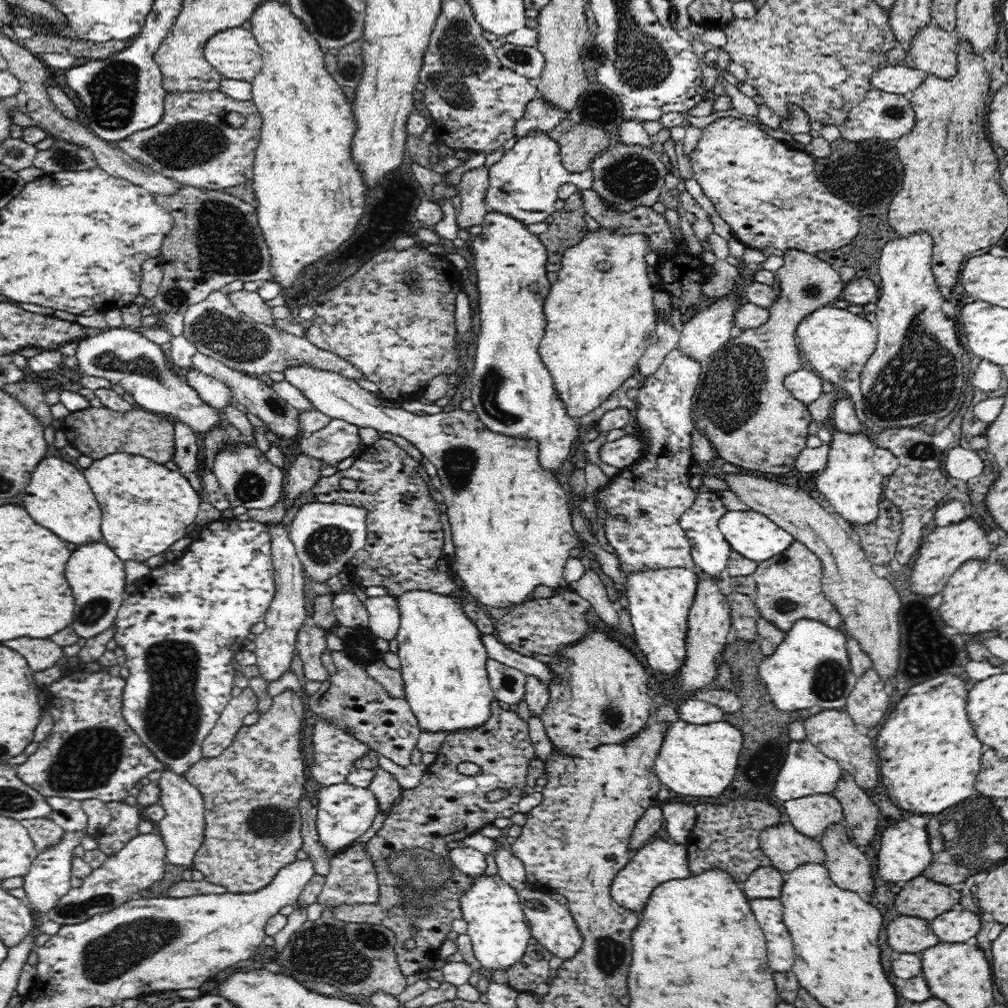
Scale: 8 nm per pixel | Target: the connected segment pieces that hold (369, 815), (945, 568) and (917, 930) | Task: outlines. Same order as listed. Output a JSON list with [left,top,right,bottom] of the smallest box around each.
[[316,783,378,853],[910,517,994,596],[888,916,940,952]]

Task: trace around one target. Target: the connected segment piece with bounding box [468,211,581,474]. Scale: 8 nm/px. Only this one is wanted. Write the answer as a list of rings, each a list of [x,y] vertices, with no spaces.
[[[487,211],[481,225],[482,232],[472,237],[468,244],[475,258],[480,309],[480,335],[471,372],[472,403],[478,417],[489,430],[513,438],[536,440],[540,465],[555,474],[567,460],[568,454],[572,454],[570,447],[579,436],[581,423],[579,419],[568,417],[565,402],[556,393],[552,375],[538,352],[546,328],[544,300],[551,288],[546,270],[548,251],[540,241],[541,236],[528,231],[524,221],[504,213]]]

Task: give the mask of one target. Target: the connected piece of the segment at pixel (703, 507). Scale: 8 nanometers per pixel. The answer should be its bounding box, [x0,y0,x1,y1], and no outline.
[680,490,733,580]

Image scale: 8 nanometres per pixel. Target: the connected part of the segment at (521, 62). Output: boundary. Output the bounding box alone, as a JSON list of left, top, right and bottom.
[496,41,545,82]

